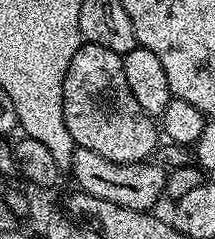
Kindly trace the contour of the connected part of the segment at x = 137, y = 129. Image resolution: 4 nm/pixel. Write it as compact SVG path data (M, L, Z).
M88 43L79 46L65 75L63 110L65 127L69 127L76 146L97 151L97 155L105 155L105 159L137 163L148 160L150 153L160 148L160 130L151 126L154 125L152 117L141 111L137 99L133 99L133 91L129 91L129 82L125 79L123 58L109 47Z

